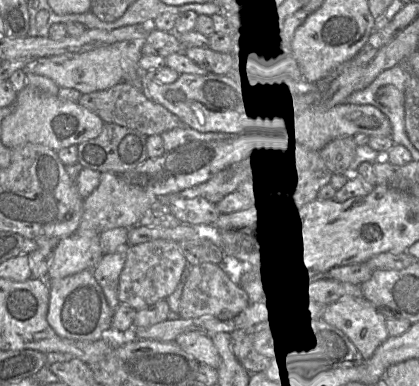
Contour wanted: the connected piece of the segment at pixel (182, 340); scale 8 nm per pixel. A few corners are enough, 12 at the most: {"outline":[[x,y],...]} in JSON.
{"outline":[[196,331],[175,342],[200,364],[217,369],[220,355],[211,337]]}

